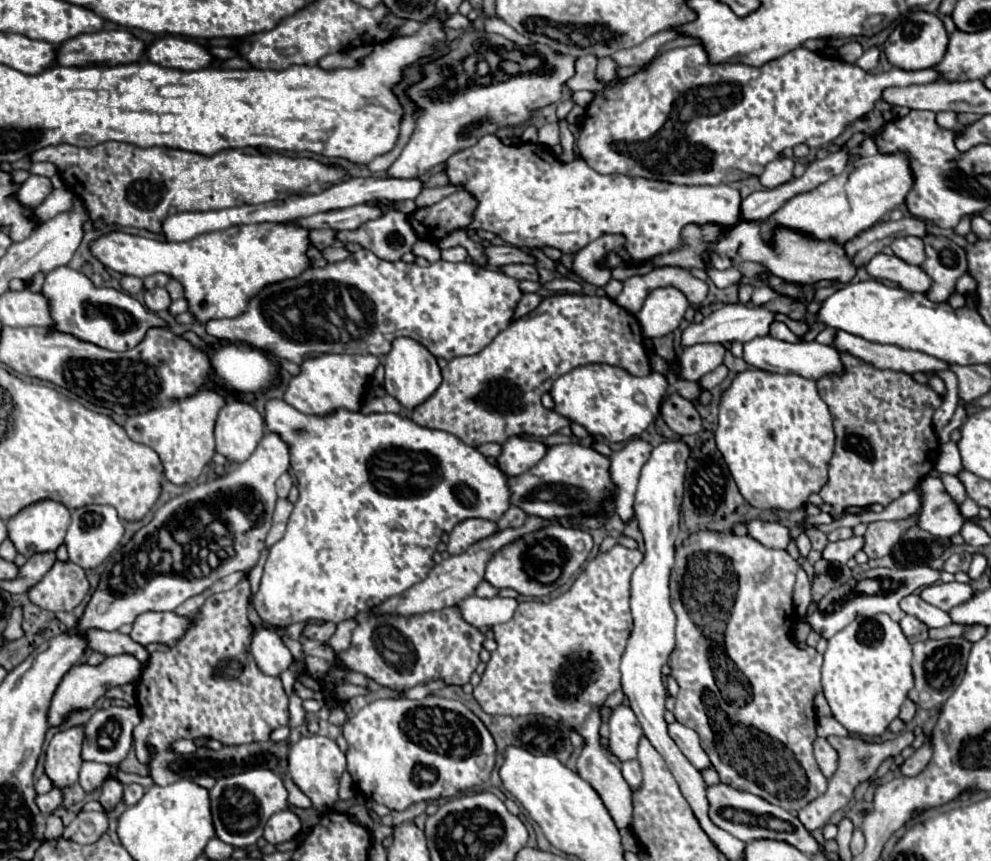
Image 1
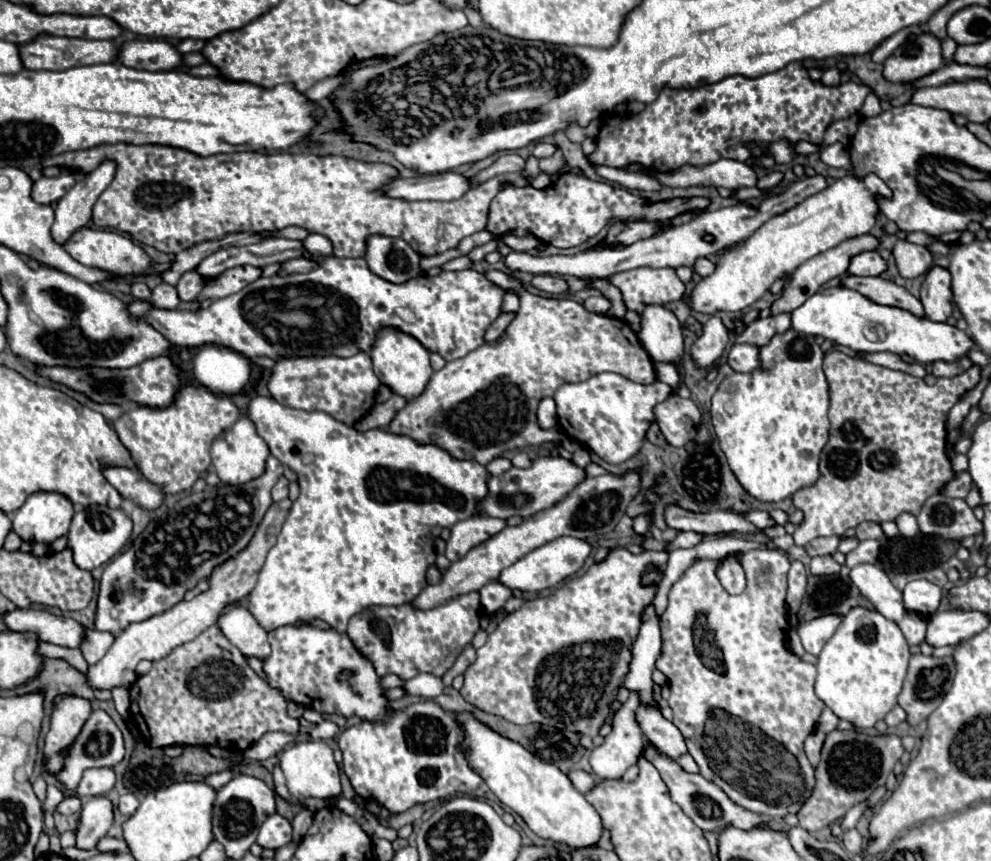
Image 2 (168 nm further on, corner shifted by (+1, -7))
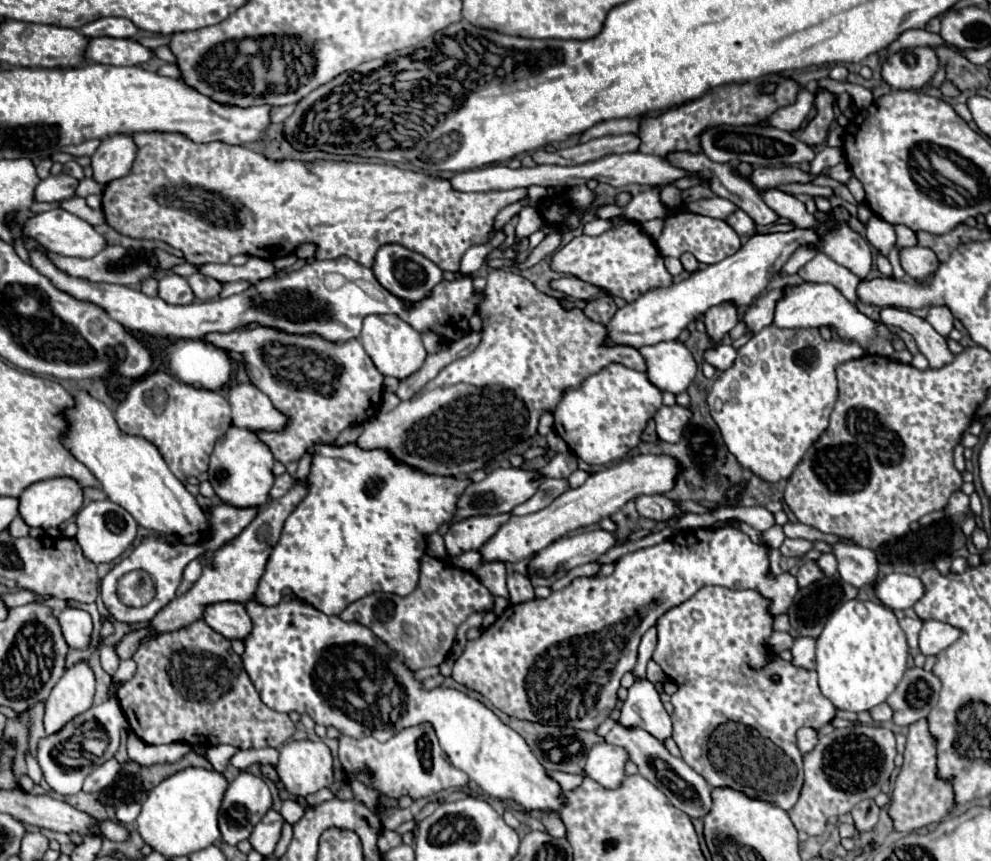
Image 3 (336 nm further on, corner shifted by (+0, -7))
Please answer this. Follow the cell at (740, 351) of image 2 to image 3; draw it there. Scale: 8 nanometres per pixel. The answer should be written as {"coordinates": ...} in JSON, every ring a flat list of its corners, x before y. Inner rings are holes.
{"coordinates":[[717,345,703,353,703,359,719,371,725,371,727,367,731,367,735,357,737,357,737,351,731,345]]}

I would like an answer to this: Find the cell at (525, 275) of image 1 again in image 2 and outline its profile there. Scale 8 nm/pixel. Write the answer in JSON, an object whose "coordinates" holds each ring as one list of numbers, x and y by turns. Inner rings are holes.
{"coordinates":[[536,275,530,281,532,287,546,291,546,293,566,293,566,281,562,277,554,277,554,275]]}

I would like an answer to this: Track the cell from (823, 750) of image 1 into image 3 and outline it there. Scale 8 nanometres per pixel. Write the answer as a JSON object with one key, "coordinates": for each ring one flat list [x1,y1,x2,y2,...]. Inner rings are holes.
{"coordinates":[[801,727,797,731,797,747,801,753,809,753,817,745,817,731,811,727]]}

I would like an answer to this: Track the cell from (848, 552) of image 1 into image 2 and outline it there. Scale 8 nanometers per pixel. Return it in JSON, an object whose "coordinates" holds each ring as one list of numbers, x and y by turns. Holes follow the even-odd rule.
{"coordinates":[[830,555,814,557,810,563,812,575,832,575,832,573,840,573,840,569,842,569,842,565,838,565]]}

